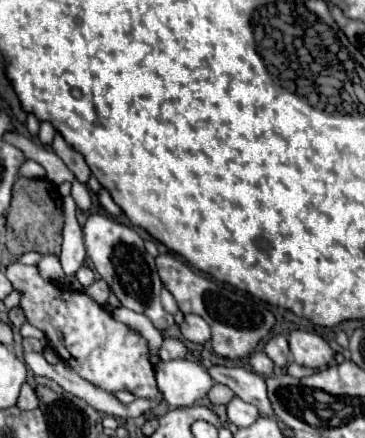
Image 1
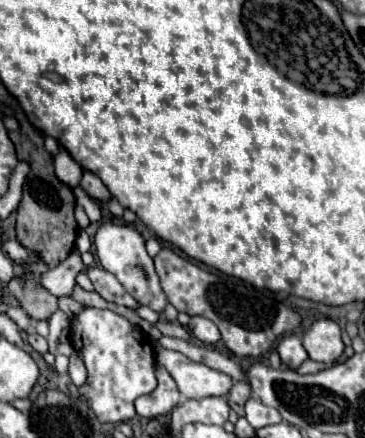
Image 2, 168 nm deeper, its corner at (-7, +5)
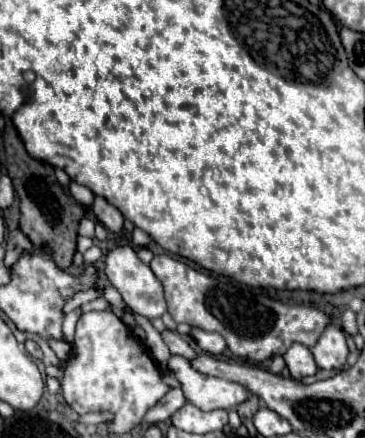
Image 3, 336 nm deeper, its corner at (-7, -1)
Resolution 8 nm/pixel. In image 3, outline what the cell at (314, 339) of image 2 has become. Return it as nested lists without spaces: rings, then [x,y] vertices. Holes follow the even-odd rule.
[[[333,324],[325,328],[319,342],[311,348],[315,364],[325,370],[339,370],[347,362],[347,342],[345,332]]]

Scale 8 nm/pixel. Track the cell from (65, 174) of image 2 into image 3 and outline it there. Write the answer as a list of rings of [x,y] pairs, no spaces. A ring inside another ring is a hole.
[[[69,182],[69,192],[71,192],[71,196],[79,202],[79,204],[83,204],[83,206],[91,206],[93,204],[93,192],[87,188],[87,186],[81,186],[81,184],[77,184],[77,182]]]

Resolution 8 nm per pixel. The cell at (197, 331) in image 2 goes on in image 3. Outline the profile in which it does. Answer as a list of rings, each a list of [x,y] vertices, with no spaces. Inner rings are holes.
[[[193,328],[191,330],[191,338],[197,342],[197,346],[203,352],[207,352],[211,356],[219,356],[227,348],[223,336],[217,334],[217,332],[207,332],[207,330],[201,330],[201,328]]]

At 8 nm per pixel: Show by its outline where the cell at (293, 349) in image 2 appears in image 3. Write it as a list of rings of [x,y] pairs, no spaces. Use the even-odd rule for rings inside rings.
[[[293,344],[285,354],[285,364],[291,370],[291,376],[295,380],[301,380],[303,376],[311,376],[317,372],[317,364],[313,360],[313,354],[307,346],[303,344]]]

